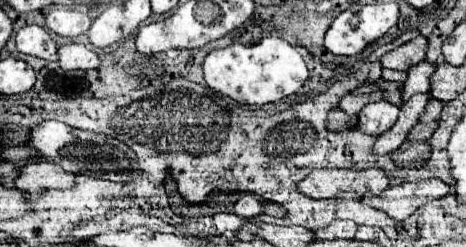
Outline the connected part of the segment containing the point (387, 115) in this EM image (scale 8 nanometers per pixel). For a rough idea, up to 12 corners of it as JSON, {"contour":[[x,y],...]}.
{"contour":[[384,100],[364,106],[358,130],[380,136],[398,118],[398,106]]}

